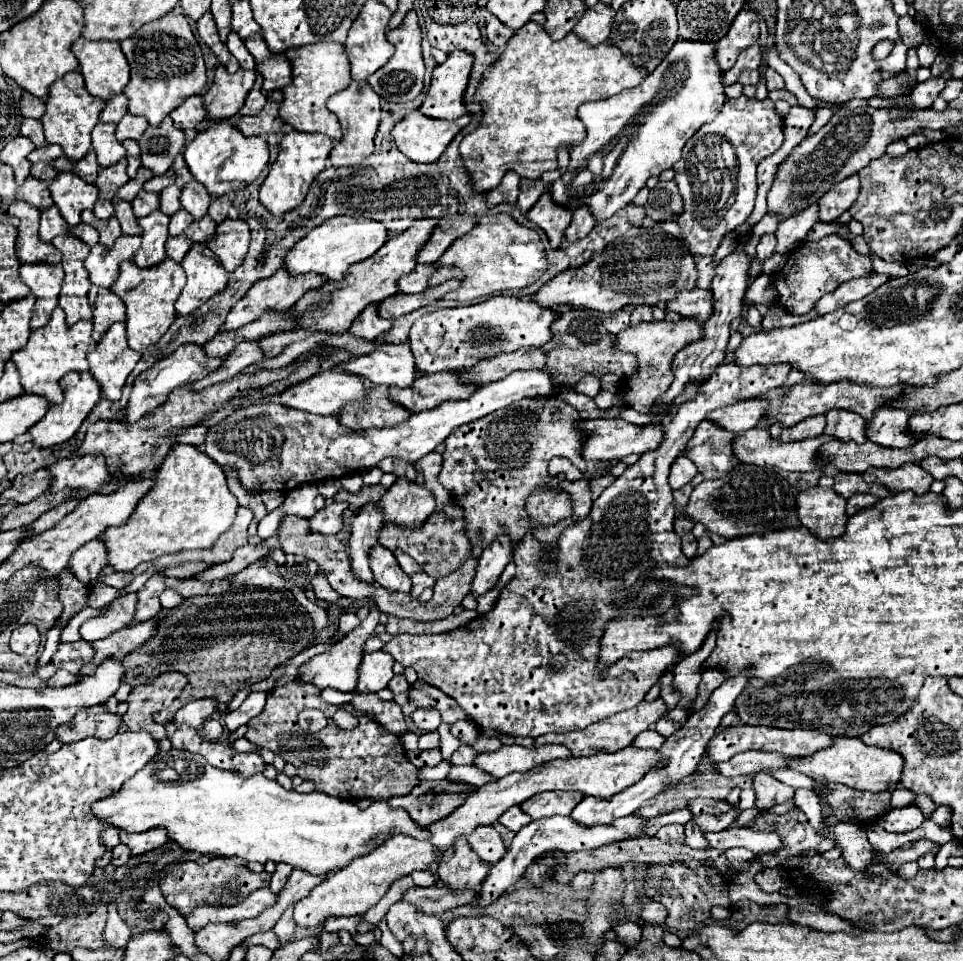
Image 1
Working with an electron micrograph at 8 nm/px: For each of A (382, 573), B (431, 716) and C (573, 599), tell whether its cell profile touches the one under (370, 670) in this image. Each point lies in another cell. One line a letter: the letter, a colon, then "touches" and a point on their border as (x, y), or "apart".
A: apart
B: apart
C: touches (389, 654)

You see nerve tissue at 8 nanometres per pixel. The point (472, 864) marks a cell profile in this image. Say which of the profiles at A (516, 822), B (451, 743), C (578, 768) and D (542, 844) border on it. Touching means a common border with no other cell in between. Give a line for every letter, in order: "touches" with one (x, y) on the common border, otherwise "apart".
A: apart
B: apart
C: touches (451, 853)
D: touches (486, 877)

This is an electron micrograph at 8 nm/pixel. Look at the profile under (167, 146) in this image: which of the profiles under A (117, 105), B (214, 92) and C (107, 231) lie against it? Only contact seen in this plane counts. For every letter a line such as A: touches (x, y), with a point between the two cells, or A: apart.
A: apart
B: apart
C: apart

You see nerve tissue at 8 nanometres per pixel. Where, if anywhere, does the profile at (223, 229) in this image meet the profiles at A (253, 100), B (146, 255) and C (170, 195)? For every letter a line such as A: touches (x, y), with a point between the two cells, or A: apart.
A: apart
B: apart
C: apart

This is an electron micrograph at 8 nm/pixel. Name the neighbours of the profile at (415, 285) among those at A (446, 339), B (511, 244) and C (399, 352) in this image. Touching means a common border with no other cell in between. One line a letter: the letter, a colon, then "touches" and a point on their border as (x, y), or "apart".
A: apart
B: touches (432, 274)
C: apart

